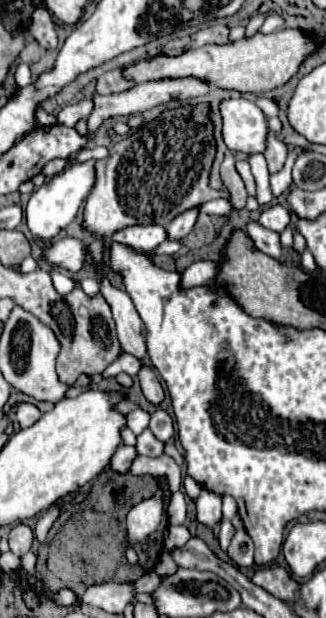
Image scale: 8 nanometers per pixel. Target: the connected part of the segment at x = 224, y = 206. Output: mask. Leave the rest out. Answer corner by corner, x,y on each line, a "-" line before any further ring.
215,199
215,201
207,201
207,203
203,203
201,211
207,213
207,215
227,217
227,215
231,215
233,205
231,205
231,201
227,201
227,199

